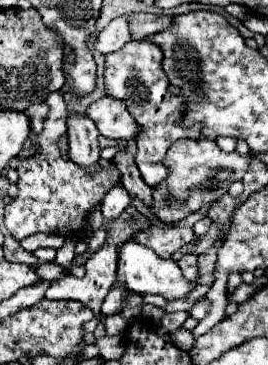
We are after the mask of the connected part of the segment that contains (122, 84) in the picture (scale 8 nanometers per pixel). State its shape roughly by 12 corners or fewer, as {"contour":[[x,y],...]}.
{"contour":[[131,40],[105,56],[107,94],[123,100],[143,134],[135,164],[149,186],[167,178],[163,158],[199,134],[177,120],[163,52]]}

